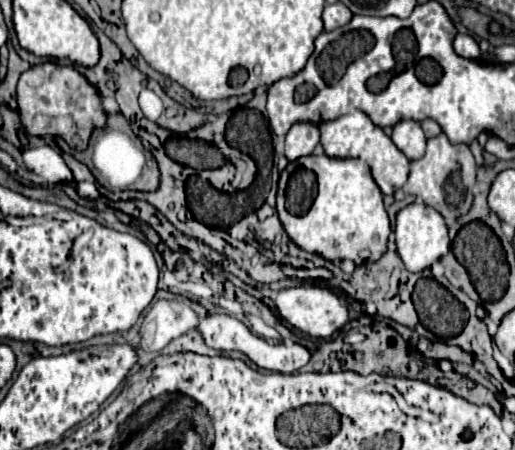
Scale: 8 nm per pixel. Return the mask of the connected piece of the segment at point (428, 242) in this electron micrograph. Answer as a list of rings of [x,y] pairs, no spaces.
[[[410,203],[398,211],[396,225],[394,225],[394,237],[396,237],[398,255],[408,267],[408,271],[430,269],[430,265],[438,261],[442,255],[446,255],[450,249],[448,229],[446,229],[442,215],[438,215],[434,207],[426,207],[424,203]]]

